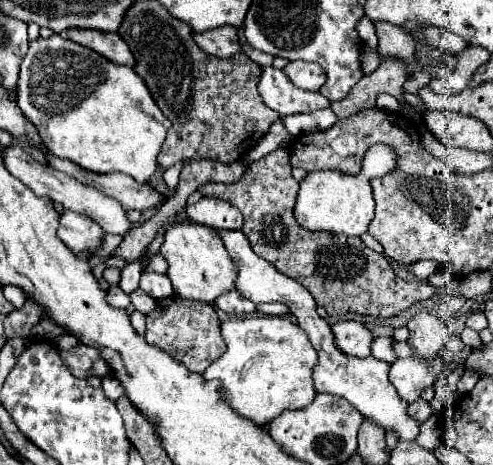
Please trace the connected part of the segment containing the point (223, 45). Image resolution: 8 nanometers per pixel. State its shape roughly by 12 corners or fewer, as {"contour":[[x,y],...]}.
{"contour":[[234,27],[194,33],[204,53],[228,59],[240,51]]}

